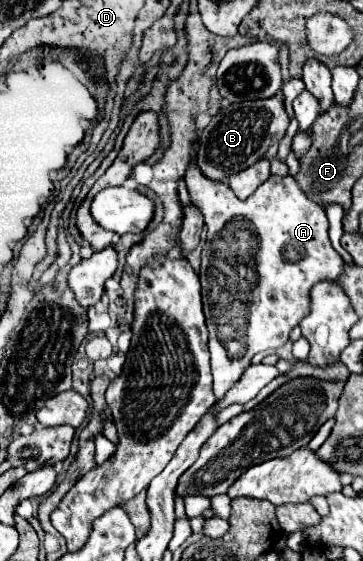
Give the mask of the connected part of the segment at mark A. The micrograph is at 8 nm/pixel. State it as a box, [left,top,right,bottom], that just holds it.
[185,157,344,405]

